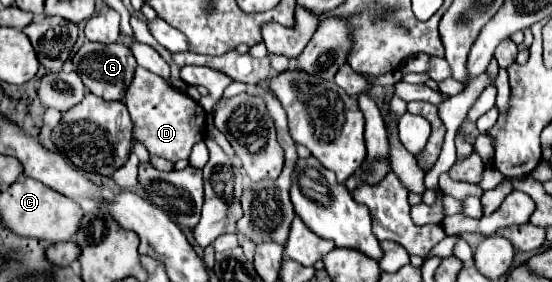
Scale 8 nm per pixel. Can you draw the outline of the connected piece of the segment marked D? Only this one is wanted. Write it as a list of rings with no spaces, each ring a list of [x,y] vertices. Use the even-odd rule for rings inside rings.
[[[136,68],[134,80],[126,92],[124,102],[134,122],[134,138],[142,140],[150,154],[176,162],[180,158],[188,158],[192,146],[204,140],[206,136],[204,108],[198,102],[194,102],[188,94],[168,86],[160,76],[148,72],[146,68]]]

